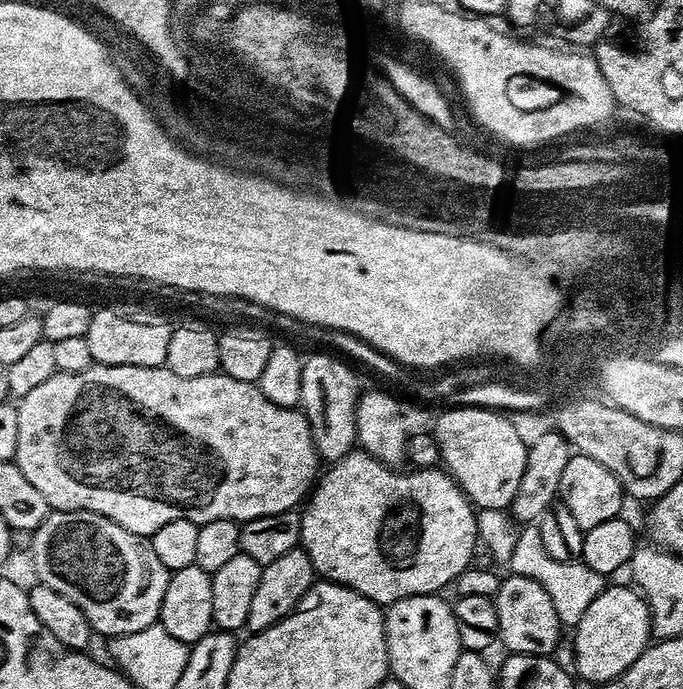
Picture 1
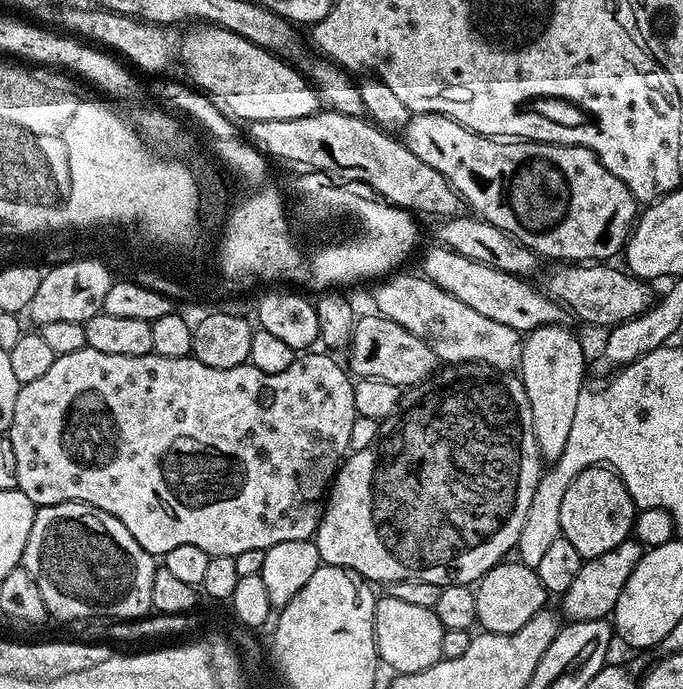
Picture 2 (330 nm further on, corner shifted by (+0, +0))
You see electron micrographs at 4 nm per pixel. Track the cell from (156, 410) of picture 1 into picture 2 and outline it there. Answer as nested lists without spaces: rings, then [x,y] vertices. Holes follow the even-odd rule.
[[[87,347],[74,350],[74,354],[57,356],[54,366],[50,366],[42,378],[20,385],[18,402],[14,402],[14,422],[8,427],[6,435],[14,446],[14,462],[18,462],[16,488],[37,506],[82,502],[118,518],[122,526],[134,534],[134,542],[138,542],[138,546],[154,558],[162,558],[178,546],[198,546],[206,550],[208,556],[236,557],[245,550],[278,546],[278,542],[313,539],[324,514],[330,485],[340,471],[342,461],[349,455],[350,429],[357,418],[353,377],[343,363],[340,365],[332,357],[335,355],[316,351],[297,355],[295,362],[286,366],[282,374],[266,374],[249,363],[233,368],[202,366],[202,362],[191,355],[182,358],[162,358],[155,354],[127,356],[102,354],[102,350]]]

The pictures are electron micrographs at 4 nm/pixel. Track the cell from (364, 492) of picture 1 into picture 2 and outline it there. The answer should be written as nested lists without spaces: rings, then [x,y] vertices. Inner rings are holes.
[[[449,364],[441,367],[432,373],[424,383],[415,386],[413,396],[405,395],[399,408],[396,409],[394,415],[381,427],[379,436],[370,446],[366,446],[366,450],[358,450],[352,452],[341,463],[340,471],[337,472],[334,483],[330,488],[330,495],[327,497],[324,514],[320,517],[320,524],[316,527],[316,535],[314,537],[318,546],[318,554],[321,561],[326,564],[333,564],[339,568],[350,568],[357,576],[364,577],[369,582],[377,582],[381,580],[384,586],[398,582],[399,580],[421,580],[422,582],[434,582],[441,586],[446,584],[467,584],[475,585],[483,576],[494,567],[494,565],[503,561],[504,555],[511,547],[516,546],[518,542],[518,534],[522,534],[522,522],[526,522],[526,514],[530,514],[530,502],[534,499],[534,492],[538,486],[542,475],[542,457],[540,447],[538,446],[538,438],[534,438],[534,414],[530,414],[530,398],[526,398],[526,390],[524,383],[520,380],[519,375],[512,370],[501,370],[492,368],[488,364]]]

